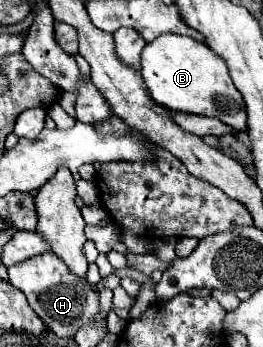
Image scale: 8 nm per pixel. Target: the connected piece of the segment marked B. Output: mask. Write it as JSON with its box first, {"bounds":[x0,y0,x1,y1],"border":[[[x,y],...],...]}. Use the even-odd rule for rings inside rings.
{"bounds":[141,36,247,132],"border":[[[159,36],[143,48],[141,66],[143,84],[149,88],[151,98],[157,104],[169,110],[217,118],[235,132],[247,130],[247,112],[243,96],[235,88],[225,60],[219,58],[207,44],[187,36]]]}

